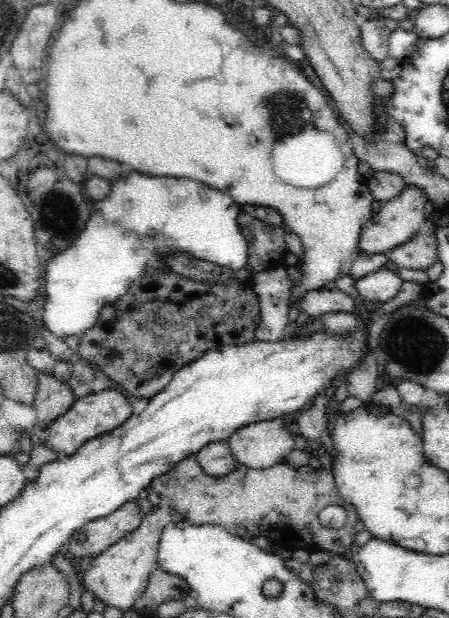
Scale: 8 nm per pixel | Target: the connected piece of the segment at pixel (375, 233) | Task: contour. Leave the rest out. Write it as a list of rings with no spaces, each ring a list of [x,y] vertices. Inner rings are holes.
[[[406,186],[398,197],[382,204],[380,210],[364,224],[359,237],[359,251],[366,255],[388,253],[392,248],[406,243],[406,240],[409,240],[416,232],[423,231],[426,202],[428,202],[427,195],[420,188]]]

